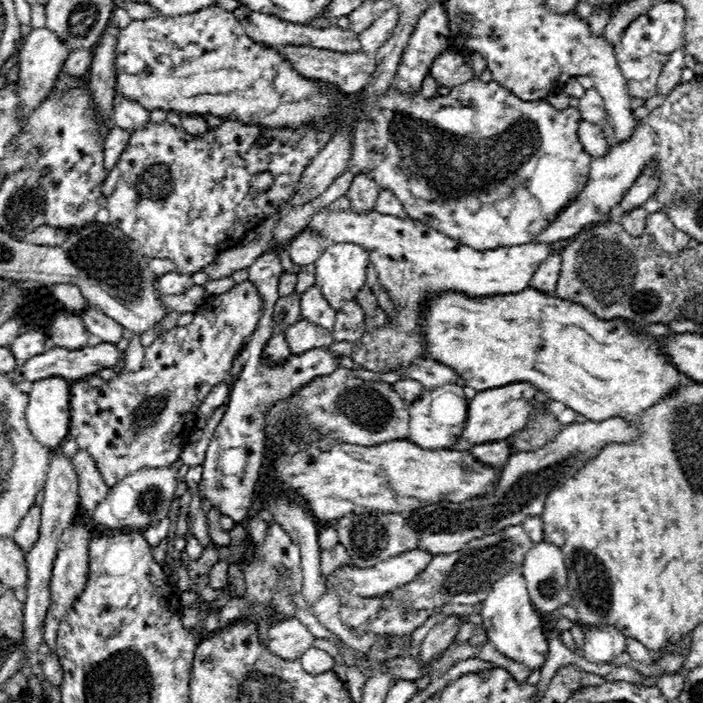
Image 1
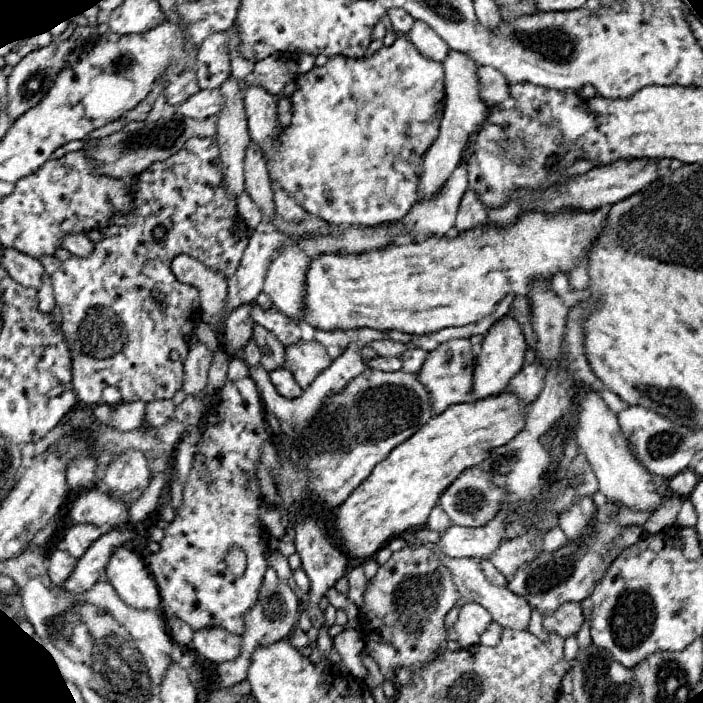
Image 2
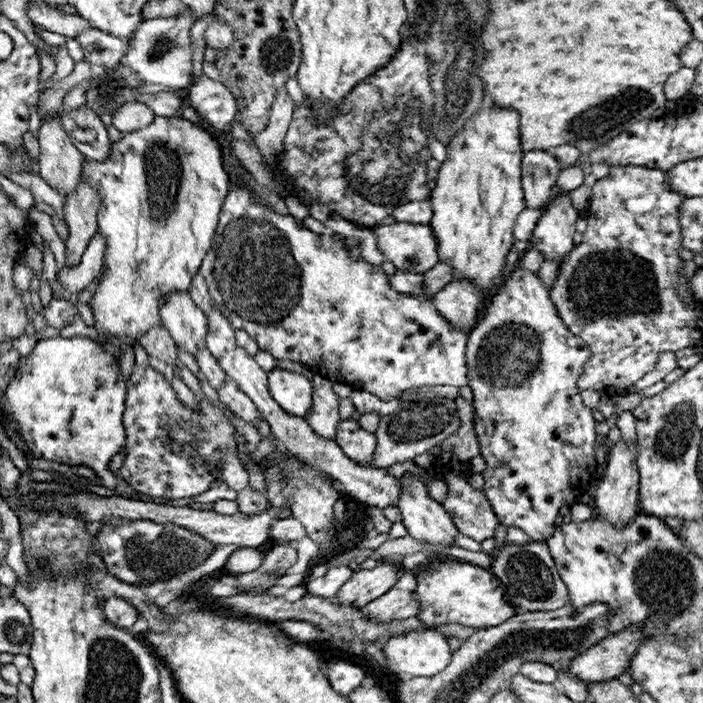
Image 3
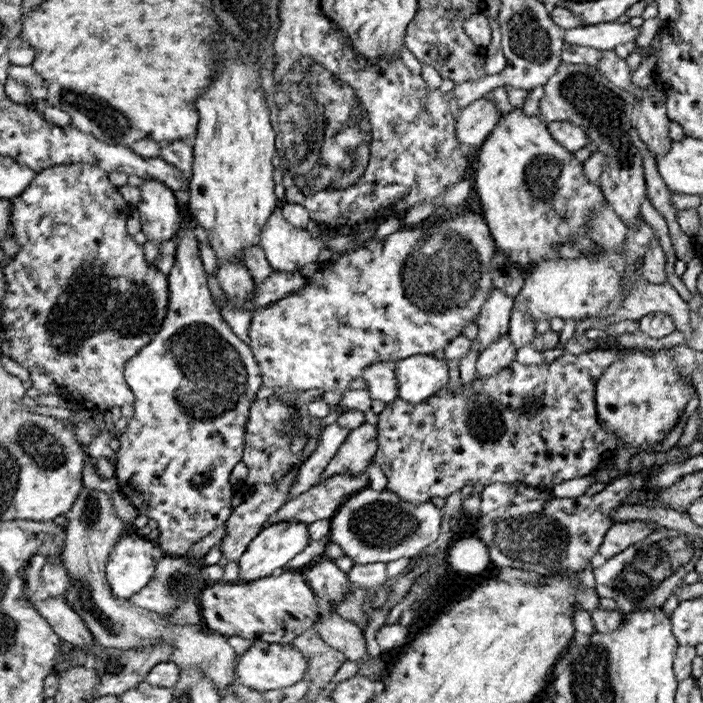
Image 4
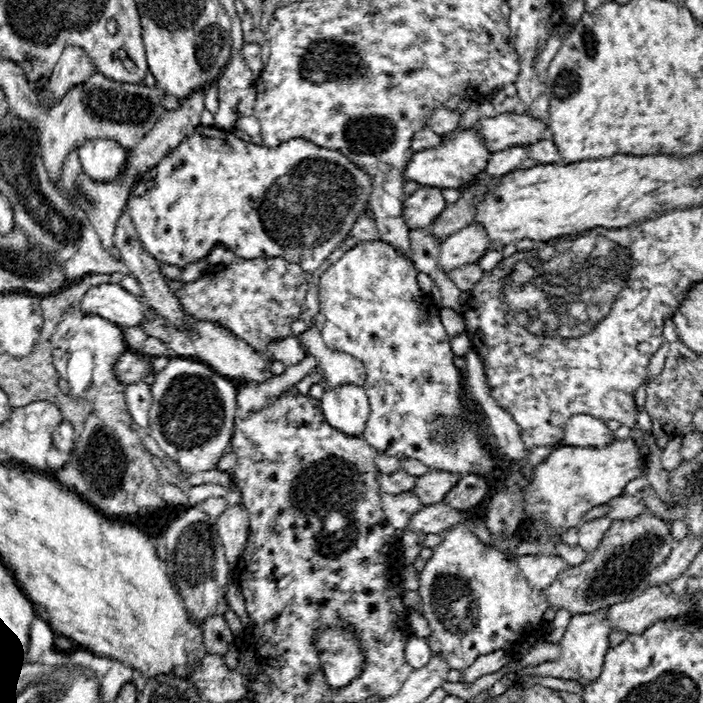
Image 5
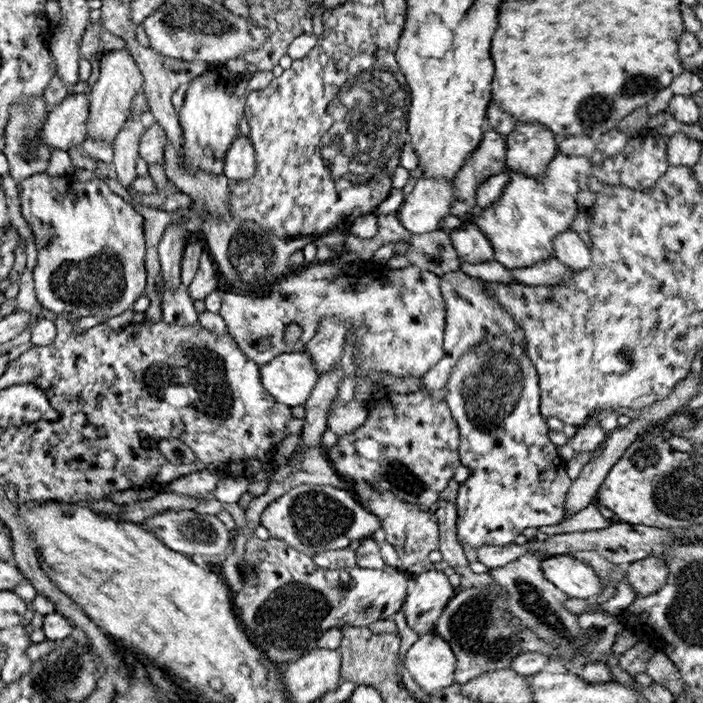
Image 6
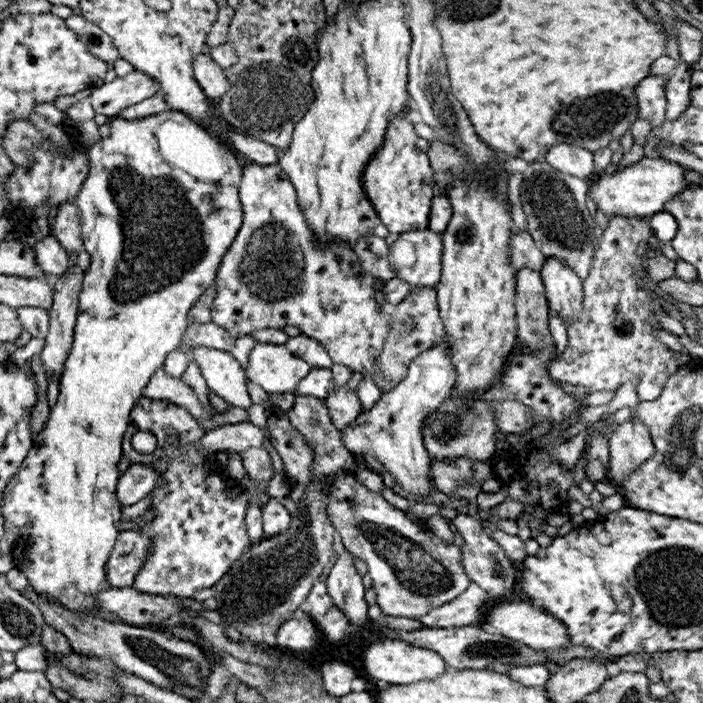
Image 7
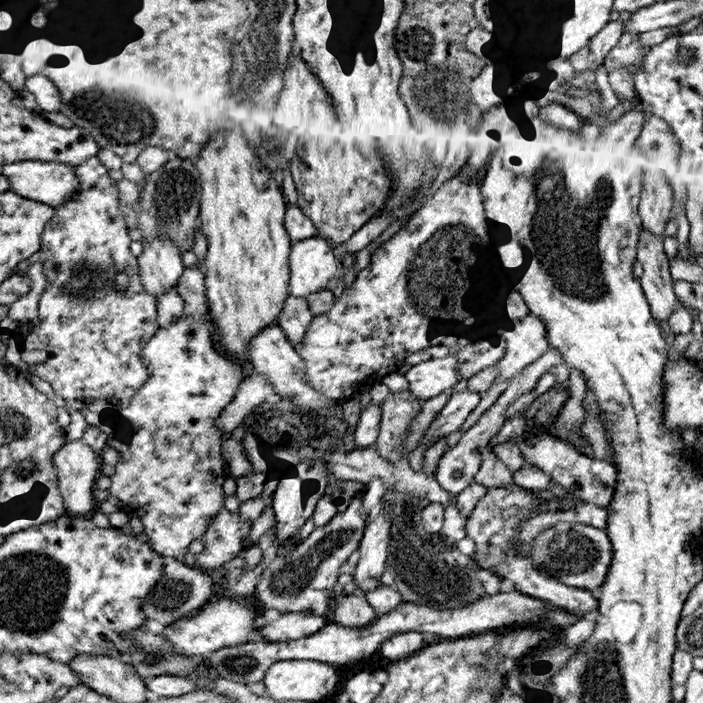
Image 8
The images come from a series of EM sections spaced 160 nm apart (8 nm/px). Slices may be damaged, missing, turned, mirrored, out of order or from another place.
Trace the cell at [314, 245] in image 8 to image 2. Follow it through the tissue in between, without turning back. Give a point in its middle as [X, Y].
[446, 375]

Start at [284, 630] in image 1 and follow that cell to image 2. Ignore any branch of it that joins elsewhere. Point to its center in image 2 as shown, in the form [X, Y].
[470, 619]

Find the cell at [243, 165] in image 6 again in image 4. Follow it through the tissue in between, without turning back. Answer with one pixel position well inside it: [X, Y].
[476, 121]

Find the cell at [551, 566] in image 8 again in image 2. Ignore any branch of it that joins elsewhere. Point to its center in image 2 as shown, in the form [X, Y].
[28, 270]

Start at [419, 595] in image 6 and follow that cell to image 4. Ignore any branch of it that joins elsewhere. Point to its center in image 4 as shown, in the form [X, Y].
[277, 544]

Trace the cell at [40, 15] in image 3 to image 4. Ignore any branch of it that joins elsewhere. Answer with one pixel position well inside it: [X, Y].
[606, 36]

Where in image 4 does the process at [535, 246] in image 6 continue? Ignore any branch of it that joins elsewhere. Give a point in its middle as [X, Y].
[195, 386]

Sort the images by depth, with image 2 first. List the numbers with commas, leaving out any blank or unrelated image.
2, 1, 7, 8, 3, 4, 5, 6

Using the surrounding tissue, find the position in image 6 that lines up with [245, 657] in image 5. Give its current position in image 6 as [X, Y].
[63, 482]

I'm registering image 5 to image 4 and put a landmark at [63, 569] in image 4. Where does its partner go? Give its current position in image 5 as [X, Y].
[102, 73]

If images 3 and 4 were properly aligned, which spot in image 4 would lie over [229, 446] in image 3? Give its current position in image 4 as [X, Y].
[485, 426]

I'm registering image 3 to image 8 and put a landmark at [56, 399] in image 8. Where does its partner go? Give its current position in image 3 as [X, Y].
[651, 385]

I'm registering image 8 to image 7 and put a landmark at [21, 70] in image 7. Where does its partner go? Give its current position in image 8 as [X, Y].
[674, 72]

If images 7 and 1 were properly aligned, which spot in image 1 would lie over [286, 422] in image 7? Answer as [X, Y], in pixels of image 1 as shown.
[279, 288]

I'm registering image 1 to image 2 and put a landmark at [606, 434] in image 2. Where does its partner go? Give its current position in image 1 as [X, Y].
[512, 558]

